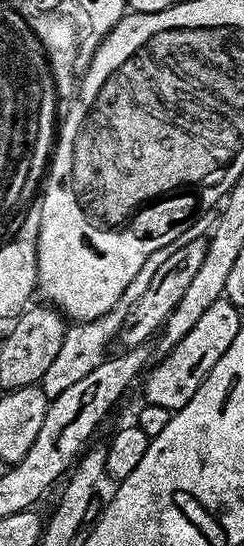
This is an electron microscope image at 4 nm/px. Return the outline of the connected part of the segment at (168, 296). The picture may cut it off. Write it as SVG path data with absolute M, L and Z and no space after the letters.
M205 236L194 238L188 245L177 249L172 257L165 258L160 269L156 269L148 289L144 289L144 297L136 301L136 305L124 317L122 328L118 330L117 342L122 343L123 348L147 344L161 330L163 324L166 323L166 318L172 313L172 309L176 309L180 297L184 297L184 292L187 291L188 284L192 282L193 275L200 269L207 252L207 243L208 239Z

